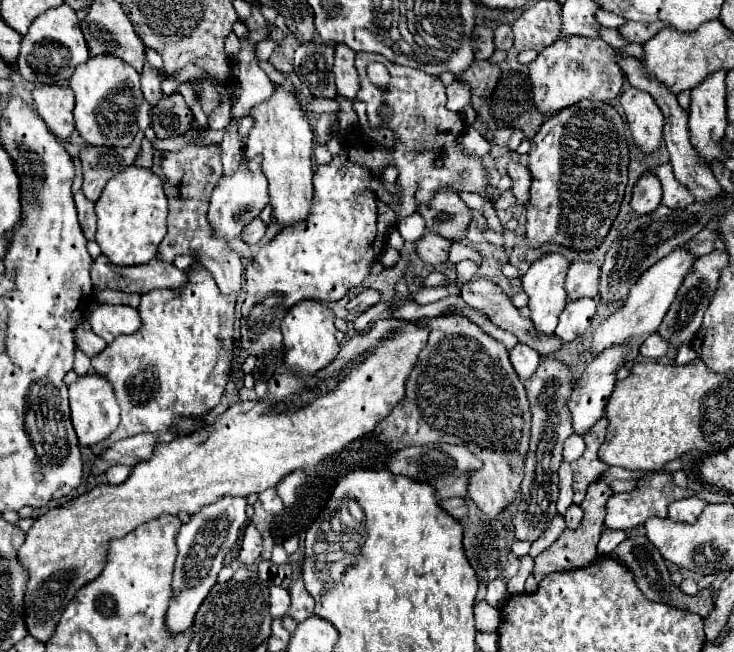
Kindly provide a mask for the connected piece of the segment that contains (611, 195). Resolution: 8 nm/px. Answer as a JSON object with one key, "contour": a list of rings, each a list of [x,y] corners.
{"contour":[[[582,100],[562,112],[550,116],[532,138],[532,150],[528,152],[528,170],[532,176],[530,200],[526,206],[524,234],[530,246],[540,248],[544,244],[562,244],[570,250],[590,252],[596,250],[608,230],[612,228],[626,190],[628,174],[628,124],[620,118],[614,106],[604,102]]]}

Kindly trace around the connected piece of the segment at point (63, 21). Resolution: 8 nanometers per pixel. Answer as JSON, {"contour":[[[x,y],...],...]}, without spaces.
{"contour":[[[62,4],[58,8],[42,12],[30,24],[28,34],[22,38],[18,72],[22,74],[22,78],[36,84],[64,84],[74,74],[74,68],[88,58],[88,46],[82,36],[76,12],[68,4]]]}

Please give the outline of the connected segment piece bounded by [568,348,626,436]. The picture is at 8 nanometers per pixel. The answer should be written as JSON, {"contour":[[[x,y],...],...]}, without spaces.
{"contour":[[[608,348],[604,354],[600,354],[598,358],[594,358],[582,372],[582,376],[576,380],[572,396],[568,400],[568,408],[572,414],[572,430],[578,436],[584,436],[602,416],[608,404],[608,398],[612,394],[614,382],[616,382],[616,372],[620,366],[624,366],[622,356],[626,354],[626,348]]]}

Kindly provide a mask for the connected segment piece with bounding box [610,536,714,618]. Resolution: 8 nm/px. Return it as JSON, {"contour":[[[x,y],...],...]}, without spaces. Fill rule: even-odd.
{"contour":[[[629,536],[622,544],[618,544],[614,548],[614,552],[610,556],[616,556],[616,560],[622,560],[626,564],[626,568],[630,568],[634,572],[634,580],[638,584],[638,588],[644,592],[644,596],[648,596],[650,600],[654,602],[664,602],[664,604],[670,604],[674,608],[682,608],[682,610],[688,610],[688,612],[696,612],[700,614],[702,618],[714,608],[714,598],[712,598],[712,588],[710,592],[708,590],[702,590],[698,592],[696,596],[686,596],[684,592],[680,592],[678,586],[672,584],[670,580],[670,574],[668,574],[668,568],[666,568],[666,562],[664,558],[660,556],[660,552],[656,552],[653,544],[646,536]]]}

